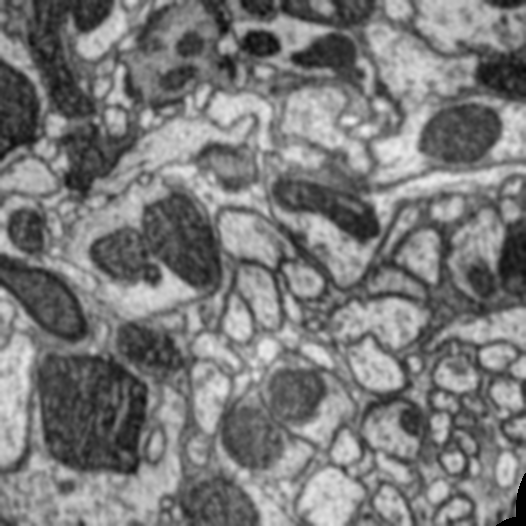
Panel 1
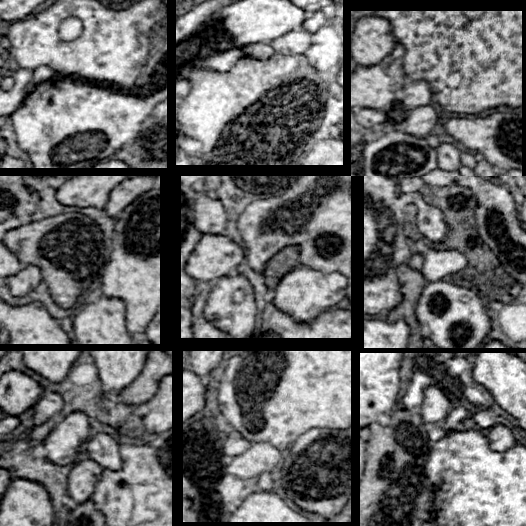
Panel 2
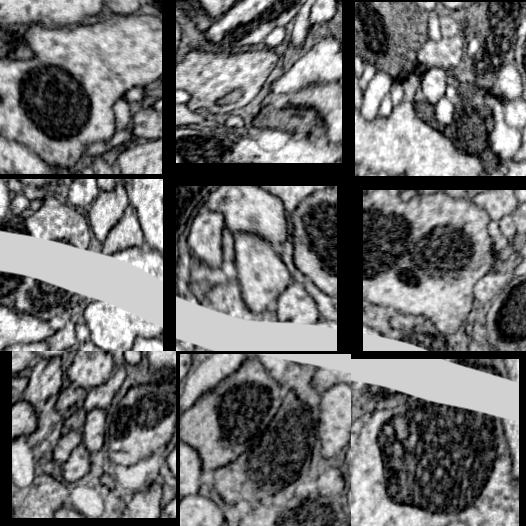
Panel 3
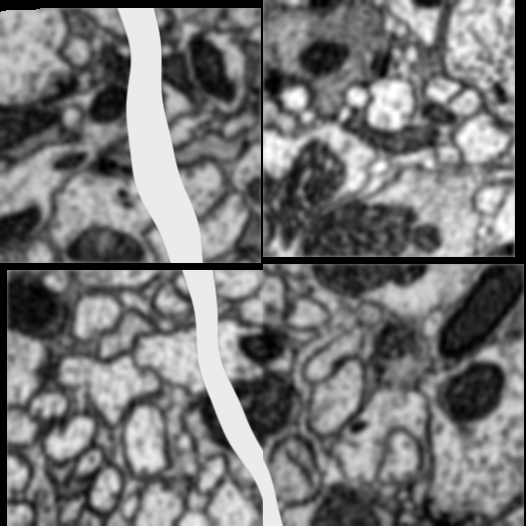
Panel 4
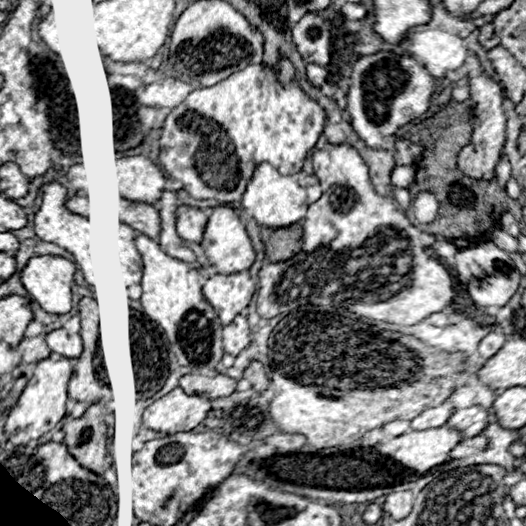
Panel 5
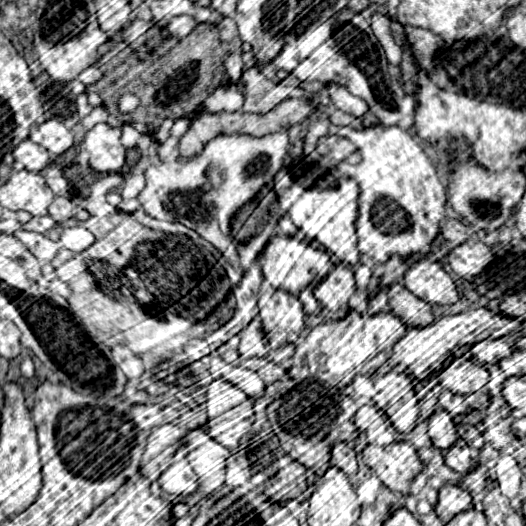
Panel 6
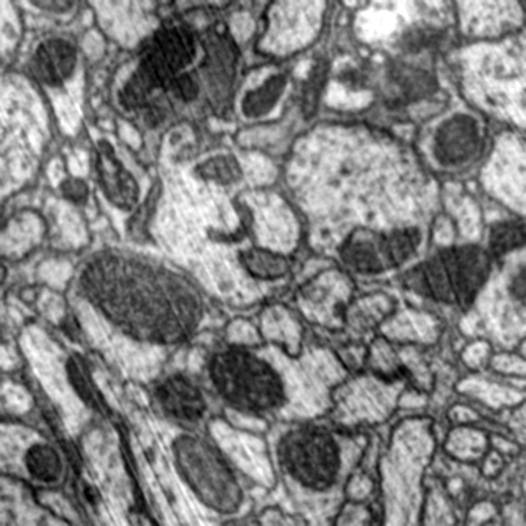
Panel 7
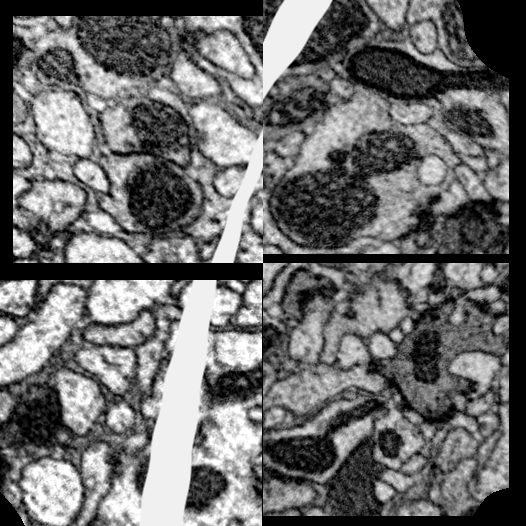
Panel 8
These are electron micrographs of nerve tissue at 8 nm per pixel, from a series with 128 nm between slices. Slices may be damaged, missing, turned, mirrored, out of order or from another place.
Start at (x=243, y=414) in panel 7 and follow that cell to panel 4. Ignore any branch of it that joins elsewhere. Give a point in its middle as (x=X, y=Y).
(x=344, y=348)

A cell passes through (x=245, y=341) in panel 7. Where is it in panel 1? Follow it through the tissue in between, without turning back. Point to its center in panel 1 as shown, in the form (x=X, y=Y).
(x=239, y=325)

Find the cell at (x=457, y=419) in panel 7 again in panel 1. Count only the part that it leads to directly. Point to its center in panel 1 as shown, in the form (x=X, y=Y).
(x=443, y=402)

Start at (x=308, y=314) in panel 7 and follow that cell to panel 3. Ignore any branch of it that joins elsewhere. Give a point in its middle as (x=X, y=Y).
(x=247, y=207)

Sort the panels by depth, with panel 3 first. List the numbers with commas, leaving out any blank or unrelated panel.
3, 1, 8, 6, 4, 5, 2, 7

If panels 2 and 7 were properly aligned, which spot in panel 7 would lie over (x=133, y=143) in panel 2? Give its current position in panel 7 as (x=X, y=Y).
(x=179, y=409)

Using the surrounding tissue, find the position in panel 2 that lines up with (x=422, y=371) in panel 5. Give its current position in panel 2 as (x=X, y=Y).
(x=312, y=94)

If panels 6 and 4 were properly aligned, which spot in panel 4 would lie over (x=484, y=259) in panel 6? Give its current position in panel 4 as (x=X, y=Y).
(x=35, y=284)

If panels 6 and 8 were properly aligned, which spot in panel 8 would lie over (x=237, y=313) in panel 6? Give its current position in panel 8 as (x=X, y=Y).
(x=263, y=209)

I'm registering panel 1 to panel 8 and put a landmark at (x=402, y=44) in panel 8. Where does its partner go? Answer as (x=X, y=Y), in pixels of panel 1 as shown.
(x=31, y=328)

